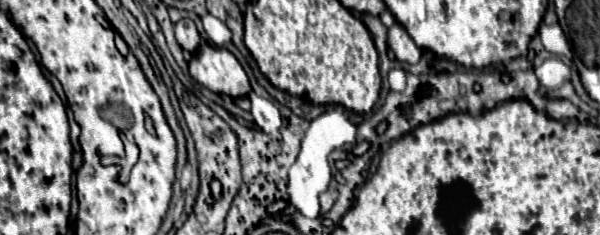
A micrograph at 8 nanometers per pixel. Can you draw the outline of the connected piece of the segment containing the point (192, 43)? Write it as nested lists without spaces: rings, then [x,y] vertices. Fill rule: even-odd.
[[[184,18],[176,24],[176,40],[178,44],[188,50],[188,52],[194,52],[198,48],[198,42],[200,42],[200,34],[196,30],[196,24],[190,20],[190,18]]]

